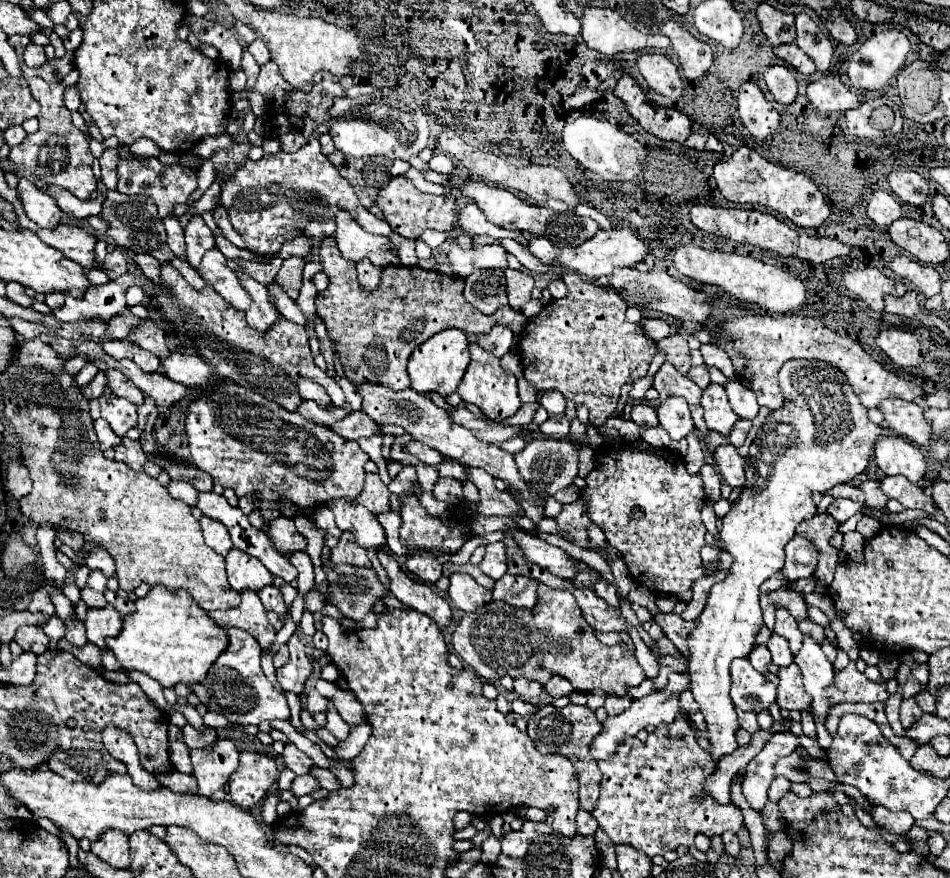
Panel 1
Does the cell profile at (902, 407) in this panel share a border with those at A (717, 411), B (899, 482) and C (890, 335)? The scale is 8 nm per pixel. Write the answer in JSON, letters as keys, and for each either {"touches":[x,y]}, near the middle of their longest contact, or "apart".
{"A":"apart","B":"apart","C":"apart"}

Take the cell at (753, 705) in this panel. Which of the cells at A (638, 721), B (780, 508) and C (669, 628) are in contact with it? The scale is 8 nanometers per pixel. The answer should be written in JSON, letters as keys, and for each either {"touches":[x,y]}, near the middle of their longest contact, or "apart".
{"A":"apart","B":{"touches":[730,679]},"C":"apart"}

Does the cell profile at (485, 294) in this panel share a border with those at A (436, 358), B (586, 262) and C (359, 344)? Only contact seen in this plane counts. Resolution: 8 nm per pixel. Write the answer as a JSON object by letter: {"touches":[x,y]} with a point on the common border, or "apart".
{"A":"apart","B":"apart","C":{"touches":[475,306]}}

